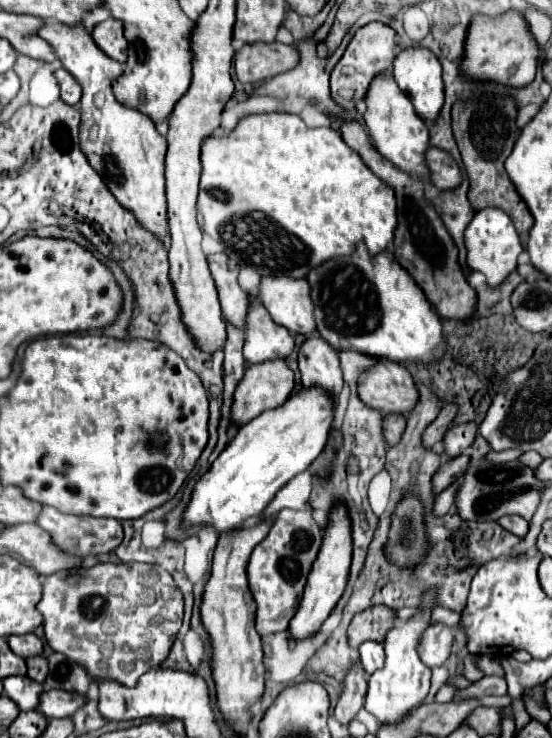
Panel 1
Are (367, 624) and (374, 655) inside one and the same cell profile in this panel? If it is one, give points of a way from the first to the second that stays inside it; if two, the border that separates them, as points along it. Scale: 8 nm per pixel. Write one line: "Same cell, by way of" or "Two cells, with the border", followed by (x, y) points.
Two cells, with the border (358, 650), (359, 647), (365, 641), (379, 642), (381, 645), (383, 645)

